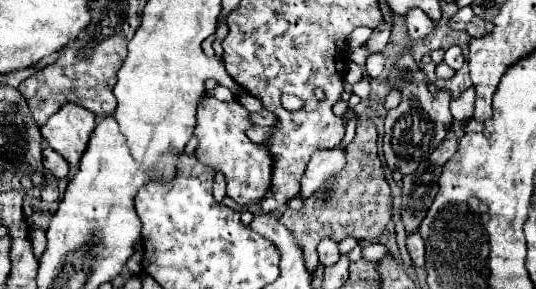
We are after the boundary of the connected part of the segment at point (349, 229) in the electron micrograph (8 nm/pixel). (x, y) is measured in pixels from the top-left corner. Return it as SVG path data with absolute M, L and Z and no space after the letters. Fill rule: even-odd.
M357 120L355 140L347 146L347 164L337 174L327 188L319 188L305 200L301 210L287 208L279 218L295 236L297 244L305 248L305 264L309 272L313 272L319 264L317 260L317 244L323 238L343 240L345 236L355 236L359 240L375 240L379 238L393 216L393 194L389 182L385 180L379 152L377 152L377 130L373 120Z

